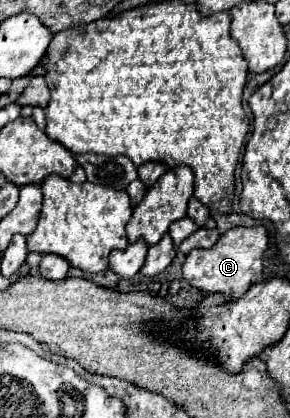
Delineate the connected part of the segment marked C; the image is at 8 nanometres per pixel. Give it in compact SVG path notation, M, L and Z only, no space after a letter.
M252 226L252 228L232 228L226 234L218 238L218 242L208 250L190 250L186 256L186 262L182 264L184 280L198 288L204 294L222 294L224 300L238 300L254 282L256 276L262 276L262 256L268 250L268 232L264 226Z

